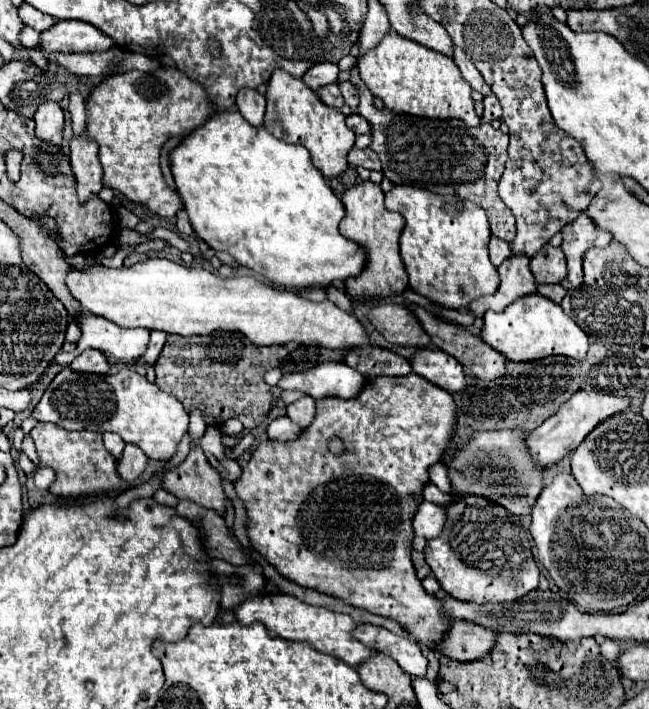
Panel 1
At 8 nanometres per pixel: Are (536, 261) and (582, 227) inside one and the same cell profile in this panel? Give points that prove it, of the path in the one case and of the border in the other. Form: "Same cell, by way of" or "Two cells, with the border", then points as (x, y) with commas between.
Two cells, with the border (561, 247), (565, 253), (568, 266), (568, 274), (561, 280), (561, 283)

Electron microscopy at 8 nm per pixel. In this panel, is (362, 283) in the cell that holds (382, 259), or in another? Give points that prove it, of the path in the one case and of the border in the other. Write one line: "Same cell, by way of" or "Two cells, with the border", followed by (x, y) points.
Same cell, by way of (375, 272)

